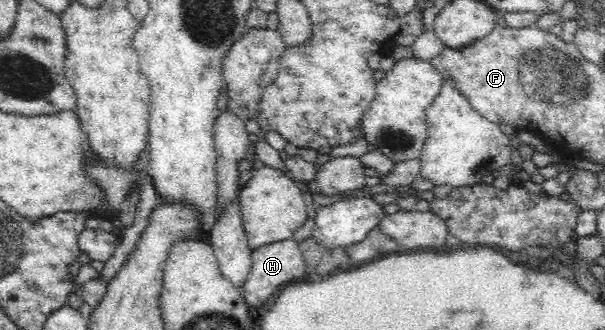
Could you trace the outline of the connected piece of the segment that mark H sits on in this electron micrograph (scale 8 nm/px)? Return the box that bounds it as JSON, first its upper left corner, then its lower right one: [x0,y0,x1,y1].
[240,239,307,306]

